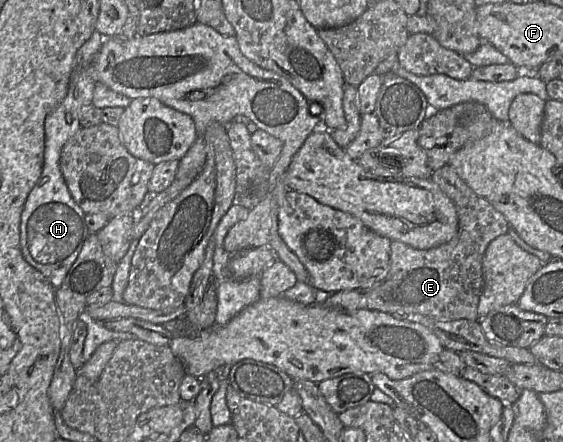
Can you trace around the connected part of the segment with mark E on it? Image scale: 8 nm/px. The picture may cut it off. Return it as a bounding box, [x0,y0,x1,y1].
[319,164,510,320]

